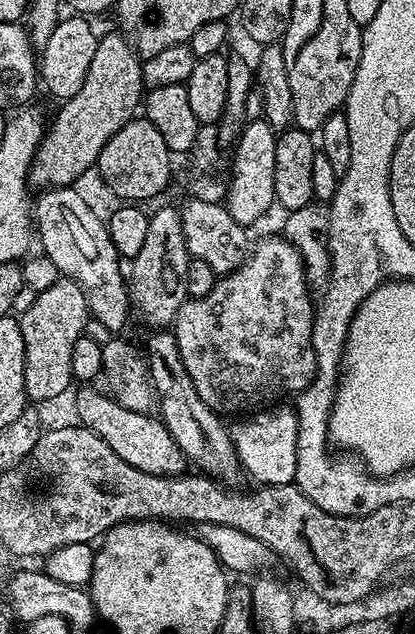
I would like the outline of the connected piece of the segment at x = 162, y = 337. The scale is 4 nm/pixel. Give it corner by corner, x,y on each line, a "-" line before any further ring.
156,331
148,341
146,360
148,375
155,393
155,404
158,406
159,420
170,431
174,443
184,453
189,462
197,465
201,474
207,475
217,483
232,487
242,476
239,457
232,442
229,426
224,426
221,414
215,413
206,403
202,403
202,395
194,388
194,379
190,379
190,371
186,371
186,363
182,363
182,351
178,351
175,332

